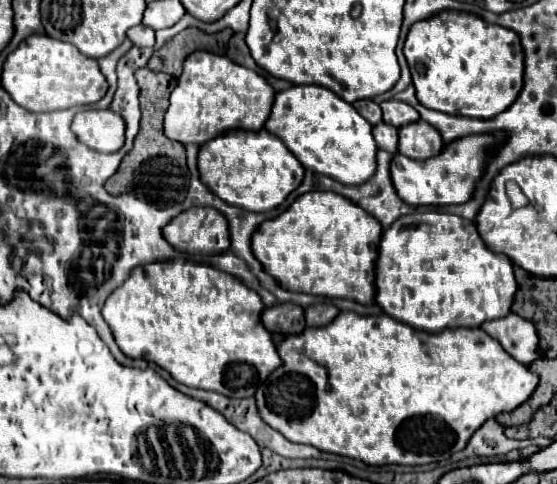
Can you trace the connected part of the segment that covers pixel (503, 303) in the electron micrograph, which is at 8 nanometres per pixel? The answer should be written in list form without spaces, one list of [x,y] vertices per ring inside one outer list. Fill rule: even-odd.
[[[414,213],[396,219],[380,239],[374,287],[376,303],[386,315],[428,333],[456,327],[480,327],[484,321],[500,319],[510,313],[510,305],[518,289],[510,259],[486,249],[474,221],[448,213]]]

